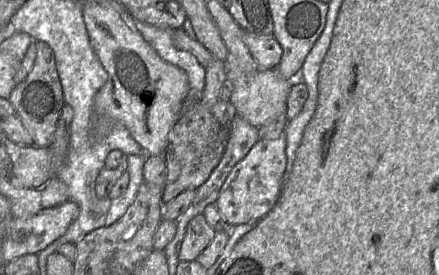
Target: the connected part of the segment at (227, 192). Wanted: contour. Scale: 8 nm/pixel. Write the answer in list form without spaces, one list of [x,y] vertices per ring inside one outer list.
[[[259,139],[239,161],[221,187],[215,202],[228,229],[241,224],[258,222],[277,203],[287,175],[286,139]]]

